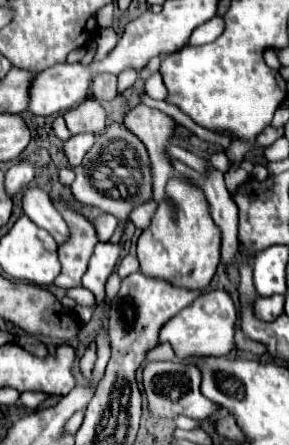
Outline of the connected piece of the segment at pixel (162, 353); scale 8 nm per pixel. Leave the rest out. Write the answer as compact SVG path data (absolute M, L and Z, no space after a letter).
M165 343L165 345L161 345L161 347L155 347L155 349L151 349L151 351L149 351L149 355L147 355L147 359L149 359L149 361L165 361L165 359L181 361L181 359L177 359L177 357L175 357L173 349L171 349L167 343Z

